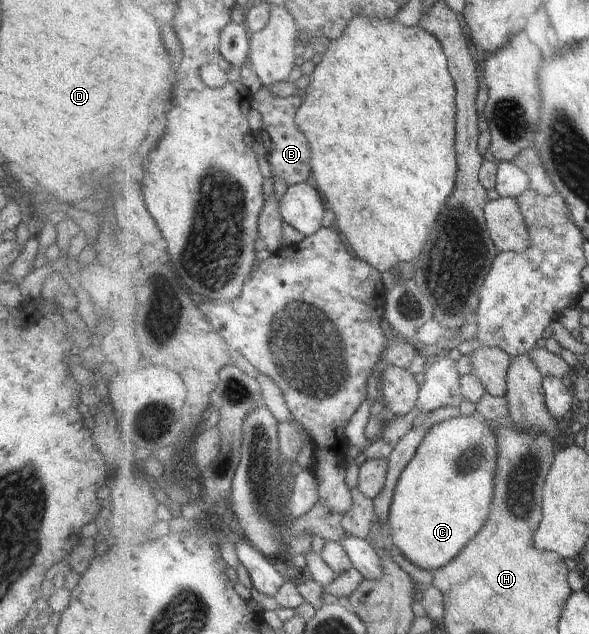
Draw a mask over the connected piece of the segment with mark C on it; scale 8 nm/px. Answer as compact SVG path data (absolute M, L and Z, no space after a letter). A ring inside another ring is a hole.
M480 415L458 416L438 424L402 474L388 526L395 548L420 568L433 573L454 561L491 518L498 464L499 440L494 428Z

